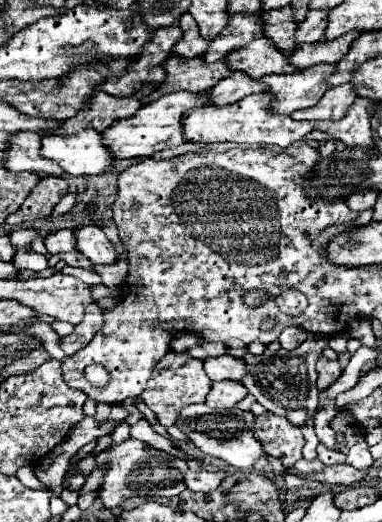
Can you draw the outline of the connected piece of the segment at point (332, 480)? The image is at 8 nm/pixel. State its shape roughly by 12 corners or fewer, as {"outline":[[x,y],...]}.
{"outline":[[331,465],[309,477],[329,485],[353,485],[365,471],[351,465]]}

